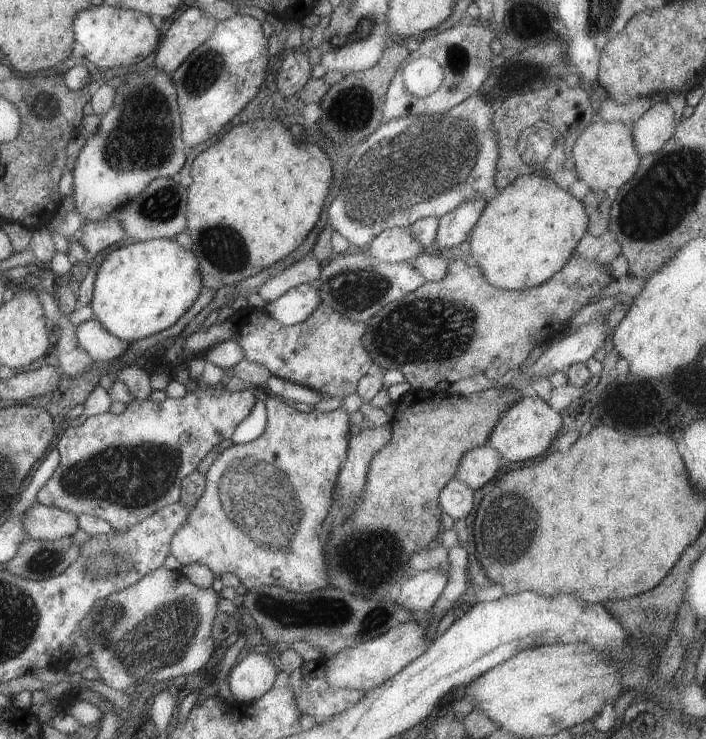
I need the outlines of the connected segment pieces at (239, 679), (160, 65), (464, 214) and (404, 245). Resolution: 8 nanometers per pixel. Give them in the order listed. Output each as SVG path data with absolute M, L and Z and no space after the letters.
M259 646L230 668L227 681L233 700L251 704L273 686L276 676L271 660L264 656L263 647Z
M187 8L173 22L155 49L153 64L165 74L171 74L197 48L201 46L217 26L213 16L207 16L201 8Z
M471 198L471 200L465 200L463 204L459 204L457 208L449 210L447 214L438 217L432 249L435 250L440 246L453 248L466 240L485 204L486 201L481 198Z
M395 227L380 232L363 252L379 262L397 263L411 260L424 250L417 240L413 240L409 227Z

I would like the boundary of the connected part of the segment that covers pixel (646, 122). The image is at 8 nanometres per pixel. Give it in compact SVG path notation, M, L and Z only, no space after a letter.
M665 98L653 103L631 125L631 138L637 154L642 157L657 152L671 138L675 127L673 110Z

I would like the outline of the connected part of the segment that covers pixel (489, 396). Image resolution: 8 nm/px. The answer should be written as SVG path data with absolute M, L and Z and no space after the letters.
M433 388L431 391L413 390L404 393L395 402L394 413L389 422L391 440L373 454L367 472L367 482L363 486L361 498L351 510L352 518L337 516L327 538L322 540L323 558L327 568L327 587L341 588L353 592L353 596L366 599L383 599L384 596L404 579L410 576L409 556L421 552L431 540L435 540L439 526L439 516L443 514L438 496L449 479L454 477L459 460L465 452L485 445L492 428L500 415L526 392L489 388L476 393L450 395L446 391Z

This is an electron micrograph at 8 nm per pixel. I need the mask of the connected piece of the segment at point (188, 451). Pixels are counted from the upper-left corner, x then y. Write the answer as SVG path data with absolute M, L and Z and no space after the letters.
M215 384L211 387L199 385L193 392L187 392L183 397L169 398L165 397L161 402L151 402L149 399L133 400L127 404L125 410L120 414L114 415L107 411L97 415L88 416L85 421L79 426L64 425L64 432L55 444L58 454L60 456L59 462L47 479L45 484L37 491L36 501L45 506L54 506L63 512L69 512L73 516L81 514L89 514L89 516L97 516L97 518L105 519L109 522L114 530L117 532L125 532L127 528L131 528L133 524L140 523L141 520L147 518L150 514L157 512L160 508L179 501L179 492L181 489L181 480L193 470L197 468L199 462L203 459L213 446L217 446L219 442L225 438L231 438L235 427L253 408L255 404L255 396L251 388L244 388L240 391L231 392L224 388L221 384Z

